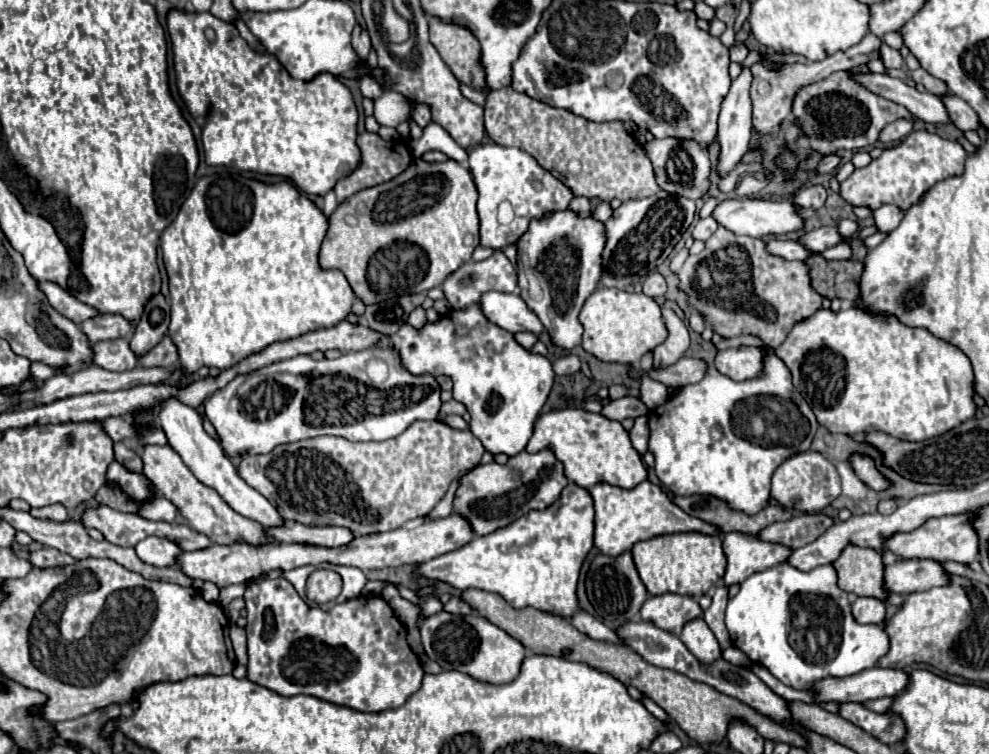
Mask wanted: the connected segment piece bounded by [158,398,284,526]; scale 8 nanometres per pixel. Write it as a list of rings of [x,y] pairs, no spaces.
[[[166,400],[160,414],[158,414],[158,424],[162,426],[168,444],[182,456],[184,464],[192,470],[192,474],[206,486],[214,488],[220,498],[238,514],[246,516],[246,518],[254,518],[256,522],[260,522],[262,526],[280,526],[284,520],[278,516],[276,508],[260,494],[256,492],[252,486],[248,486],[236,472],[236,468],[232,466],[232,462],[226,458],[222,446],[202,428],[202,420],[198,416],[198,412],[178,400]]]

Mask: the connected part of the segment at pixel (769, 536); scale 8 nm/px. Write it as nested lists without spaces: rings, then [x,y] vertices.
[[[798,514],[792,520],[770,524],[762,532],[758,532],[758,538],[796,550],[820,538],[832,524],[832,518],[828,518],[826,514]]]

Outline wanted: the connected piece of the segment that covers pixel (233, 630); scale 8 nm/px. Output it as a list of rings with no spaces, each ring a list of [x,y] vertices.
[[[230,624],[230,640],[232,640],[232,646],[234,646],[234,652],[236,652],[236,660],[238,664],[244,664],[246,666],[246,630],[236,626],[236,624]]]

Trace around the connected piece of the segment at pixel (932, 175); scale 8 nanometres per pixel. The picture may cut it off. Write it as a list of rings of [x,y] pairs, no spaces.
[[[910,132],[900,144],[884,148],[880,158],[872,160],[866,168],[854,170],[848,180],[840,182],[840,196],[852,206],[876,210],[882,204],[894,204],[900,210],[908,210],[922,194],[926,194],[926,190],[930,190],[930,186],[948,176],[962,174],[966,158],[966,150],[958,142],[944,140],[930,132]]]

